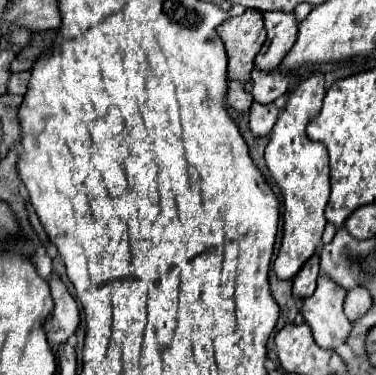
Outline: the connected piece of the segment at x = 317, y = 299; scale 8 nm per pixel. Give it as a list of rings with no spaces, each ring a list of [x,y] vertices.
[[[319,276],[317,290],[303,298],[301,314],[305,324],[313,330],[313,338],[319,346],[333,350],[351,334],[351,322],[343,314],[345,294],[347,290],[331,282],[331,278]]]

